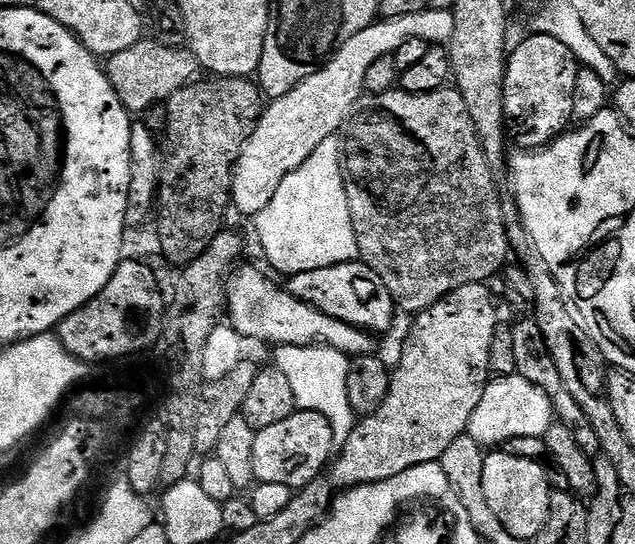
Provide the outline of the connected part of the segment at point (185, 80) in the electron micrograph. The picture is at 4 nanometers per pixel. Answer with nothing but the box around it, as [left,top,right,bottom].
[111,39,199,115]

